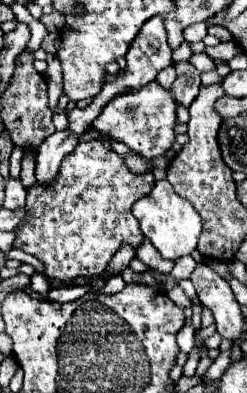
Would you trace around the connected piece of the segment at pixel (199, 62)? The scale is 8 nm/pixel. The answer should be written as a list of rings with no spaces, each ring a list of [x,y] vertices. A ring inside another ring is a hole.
[[[193,53],[191,55],[191,65],[195,65],[195,69],[199,71],[199,73],[205,73],[205,71],[211,71],[213,67],[215,67],[215,63],[213,63],[213,59],[207,55],[207,53]]]

